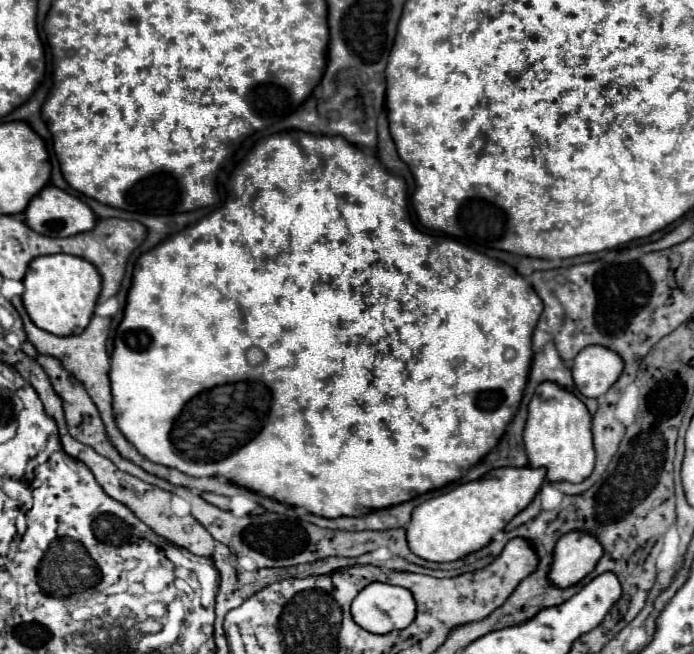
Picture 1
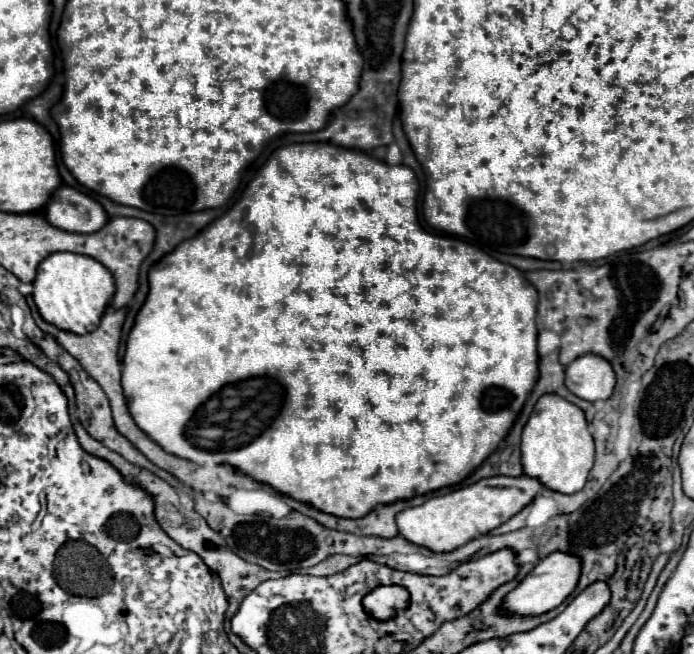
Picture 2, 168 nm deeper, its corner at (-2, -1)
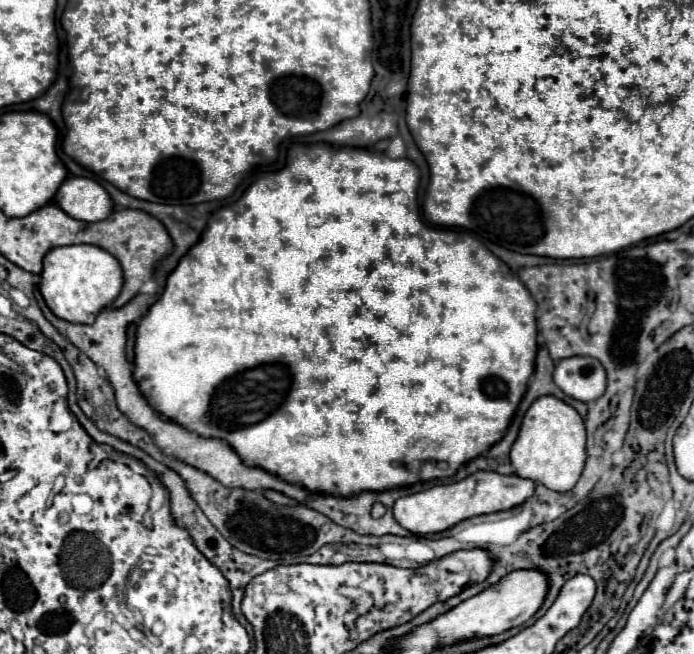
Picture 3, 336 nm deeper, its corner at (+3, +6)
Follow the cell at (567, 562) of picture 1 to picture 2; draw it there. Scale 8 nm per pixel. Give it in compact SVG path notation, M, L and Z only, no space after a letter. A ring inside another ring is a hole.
M553 552L551 556L537 562L537 566L513 588L499 608L503 616L539 616L557 608L575 588L579 580L579 560L575 556L563 556L563 552Z

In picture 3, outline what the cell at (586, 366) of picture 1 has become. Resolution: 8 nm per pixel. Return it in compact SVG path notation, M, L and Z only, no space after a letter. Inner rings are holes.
M568 357L554 369L554 383L570 397L590 403L606 389L606 371L594 357Z

